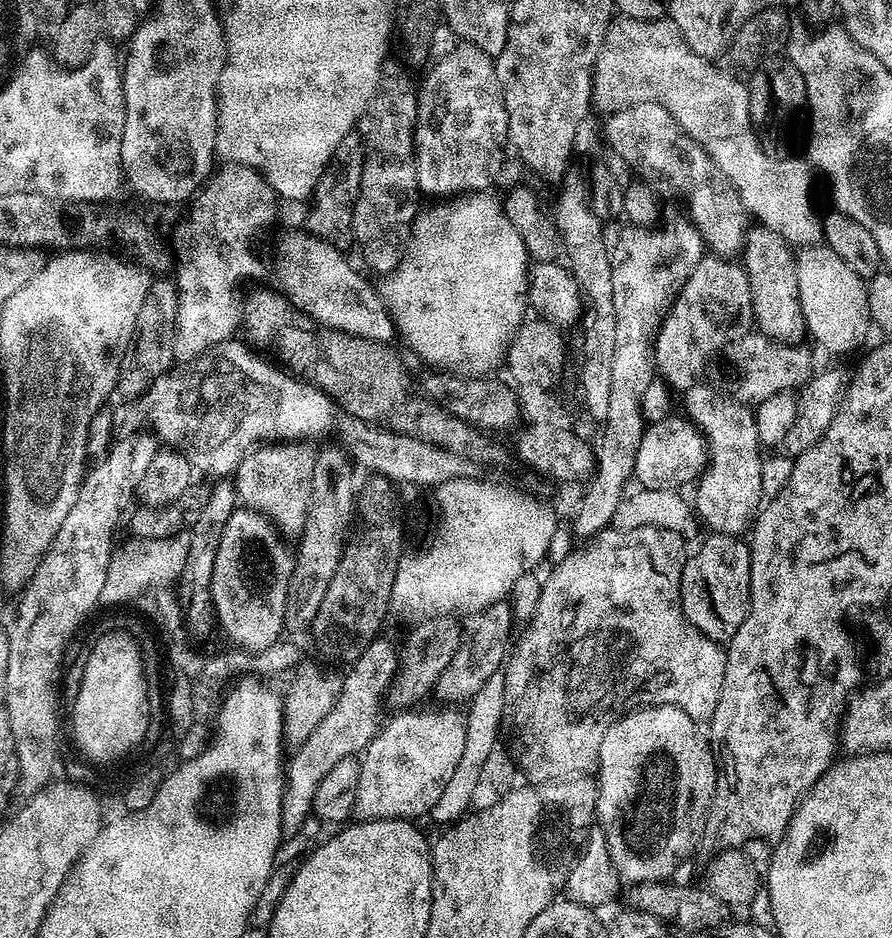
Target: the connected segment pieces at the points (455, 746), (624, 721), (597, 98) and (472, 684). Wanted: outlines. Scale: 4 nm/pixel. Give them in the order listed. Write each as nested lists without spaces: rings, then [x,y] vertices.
[[[404,710],[392,721],[385,723],[383,727],[377,731],[376,737],[368,744],[366,751],[363,753],[360,760],[360,777],[356,783],[356,807],[354,809],[354,816],[357,821],[363,822],[365,820],[407,820],[411,821],[412,816],[420,816],[431,813],[432,807],[438,798],[442,798],[442,790],[446,790],[446,782],[450,782],[450,778],[454,775],[454,770],[458,770],[458,762],[462,758],[462,750],[466,746],[466,720],[463,715],[460,716],[459,711],[456,710],[440,710],[444,712],[416,712],[420,710]]]
[[[657,704],[650,708],[637,708],[635,712],[614,722],[602,742],[598,757],[600,776],[596,820],[625,881],[667,881],[687,857],[684,855],[691,850],[692,844],[694,848],[692,831],[695,828],[697,831],[708,815],[708,807],[716,795],[718,775],[718,761],[709,741],[700,737],[700,728],[701,725],[690,719],[682,709],[669,704]]]
[[[621,15],[620,20],[616,20],[604,32],[604,41],[600,44],[600,49],[596,52],[596,69],[592,68],[590,75],[592,77],[592,94],[591,107],[593,109],[604,112],[603,114],[611,114],[614,112],[621,112],[623,108],[630,108],[634,104],[645,104],[646,102],[654,102],[658,106],[662,106],[670,114],[670,118],[674,118],[674,122],[678,122],[678,126],[686,134],[690,134],[690,138],[694,138],[694,142],[698,142],[702,146],[702,150],[706,150],[706,154],[710,154],[710,158],[718,166],[718,170],[722,170],[722,174],[726,174],[728,181],[738,190],[738,194],[742,198],[744,204],[747,206],[749,213],[753,217],[756,216],[761,225],[770,230],[774,230],[774,234],[782,237],[787,244],[793,246],[816,246],[822,240],[822,220],[816,212],[812,209],[812,175],[813,169],[810,167],[807,159],[789,158],[787,160],[778,160],[776,157],[766,154],[766,150],[760,144],[760,140],[756,137],[755,130],[752,129],[752,119],[750,118],[750,106],[748,105],[748,85],[742,79],[739,80],[736,76],[731,76],[728,72],[723,72],[722,69],[716,65],[707,56],[700,56],[695,50],[689,48],[684,40],[682,30],[678,30],[678,26],[671,18],[659,18],[653,20],[639,20],[634,16]]]
[[[508,602],[491,604],[486,610],[478,610],[465,615],[462,620],[463,639],[460,641],[454,658],[450,658],[450,666],[442,670],[434,689],[434,696],[444,706],[467,705],[496,675],[503,669],[506,657],[510,652],[508,635],[512,632],[513,605]]]

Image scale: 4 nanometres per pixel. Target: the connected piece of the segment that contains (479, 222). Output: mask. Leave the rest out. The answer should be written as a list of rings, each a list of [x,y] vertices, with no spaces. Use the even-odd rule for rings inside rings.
[[[460,194],[455,198],[449,199],[452,200],[449,202],[449,204],[440,204],[437,206],[437,208],[426,209],[425,212],[423,209],[423,211],[421,211],[419,215],[417,215],[416,218],[411,221],[410,228],[412,228],[412,237],[410,237],[408,240],[408,249],[403,249],[400,257],[400,264],[383,277],[384,288],[382,287],[382,299],[384,301],[385,309],[394,325],[395,331],[398,333],[398,336],[401,336],[401,338],[404,339],[410,347],[412,347],[412,352],[414,355],[421,356],[421,358],[424,359],[428,364],[433,364],[433,366],[436,367],[433,369],[439,370],[444,374],[451,374],[456,378],[484,378],[489,374],[495,373],[492,371],[494,371],[499,364],[501,367],[501,365],[505,363],[508,355],[508,346],[512,342],[512,337],[515,336],[518,329],[520,329],[521,324],[525,323],[526,320],[526,315],[524,316],[524,308],[526,312],[526,305],[528,304],[528,283],[530,281],[530,257],[528,255],[528,246],[522,242],[522,238],[518,234],[518,230],[514,230],[514,226],[510,226],[510,222],[506,218],[501,201],[499,199],[495,200],[495,198],[492,196],[484,195],[488,194]]]

